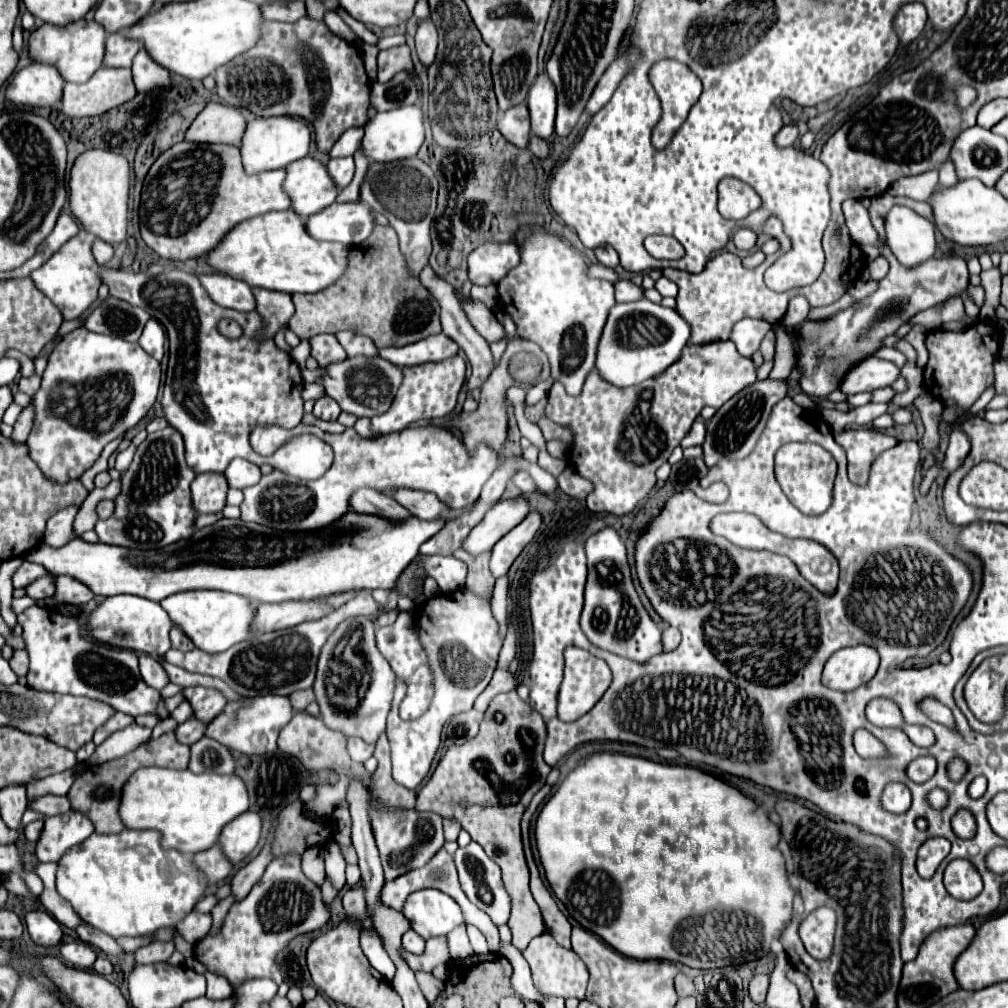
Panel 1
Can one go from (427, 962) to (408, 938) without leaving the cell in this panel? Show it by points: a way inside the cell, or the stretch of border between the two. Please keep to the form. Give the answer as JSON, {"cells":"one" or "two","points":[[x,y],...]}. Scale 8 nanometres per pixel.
{"cells":"two","points":[[403,950],[406,950],[406,952],[409,952],[410,954],[422,955],[425,950],[426,942]]}

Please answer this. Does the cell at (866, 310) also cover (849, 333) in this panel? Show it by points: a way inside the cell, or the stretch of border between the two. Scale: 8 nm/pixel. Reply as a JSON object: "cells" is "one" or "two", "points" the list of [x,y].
{"cells":"one","points":[[850,332]]}

